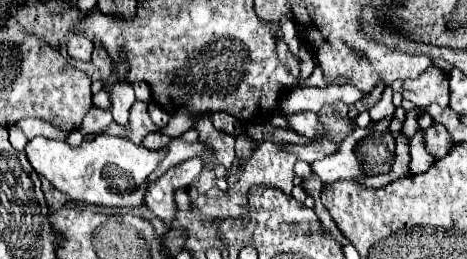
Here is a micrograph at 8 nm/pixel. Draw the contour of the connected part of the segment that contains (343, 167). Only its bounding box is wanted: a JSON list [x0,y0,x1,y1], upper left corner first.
[311,128,368,184]

